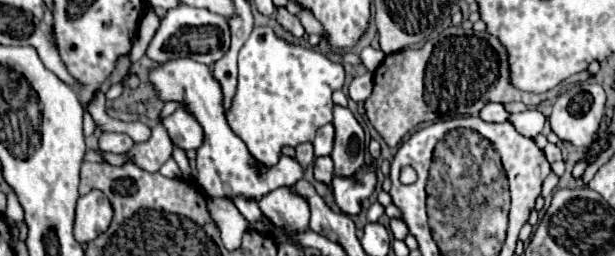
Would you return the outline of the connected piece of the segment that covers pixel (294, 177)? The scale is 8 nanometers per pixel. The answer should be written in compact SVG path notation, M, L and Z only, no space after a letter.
M168 59L148 71L148 81L160 101L176 101L178 105L188 109L204 129L204 143L196 151L196 187L200 181L198 189L204 195L226 199L244 197L248 201L260 201L270 191L278 187L290 187L302 179L304 171L300 163L292 157L282 157L278 165L270 169L262 165L254 167L254 157L250 155L248 147L240 137L236 137L236 133L226 121L226 111L222 105L222 87L214 79L212 69L208 65L202 65L192 59Z

